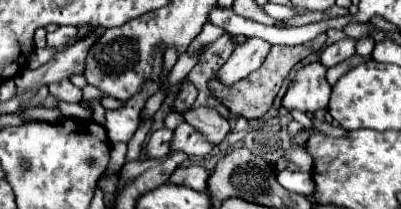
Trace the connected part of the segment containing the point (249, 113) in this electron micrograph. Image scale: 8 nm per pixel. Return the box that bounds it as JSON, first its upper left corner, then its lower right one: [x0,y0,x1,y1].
[208,32,327,118]

